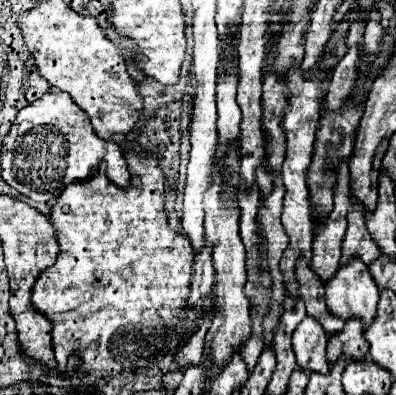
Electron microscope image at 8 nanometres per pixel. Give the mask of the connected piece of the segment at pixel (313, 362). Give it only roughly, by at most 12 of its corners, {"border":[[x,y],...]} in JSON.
{"border":[[306,316],[292,334],[302,370],[326,374],[328,334]]}

